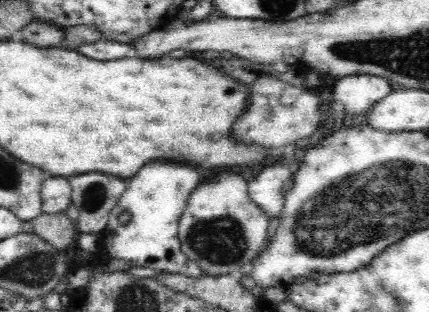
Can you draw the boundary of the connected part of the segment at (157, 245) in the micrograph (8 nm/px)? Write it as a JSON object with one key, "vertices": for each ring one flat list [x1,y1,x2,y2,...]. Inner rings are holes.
{"vertices":[[162,159,148,161,128,180,126,191,112,209,106,230,98,235,99,251,105,251,112,258,120,257,131,267,154,267,170,274,182,273,190,277,202,275,200,266,190,261,181,250,178,237,185,203,199,183,200,171,192,163],[122,213,130,215,127,223,121,223]]}

